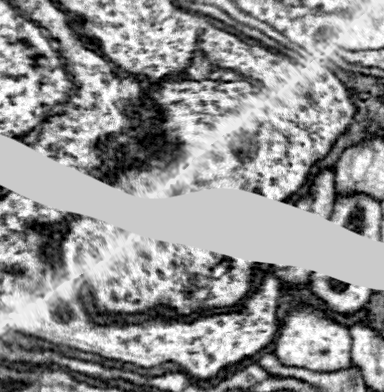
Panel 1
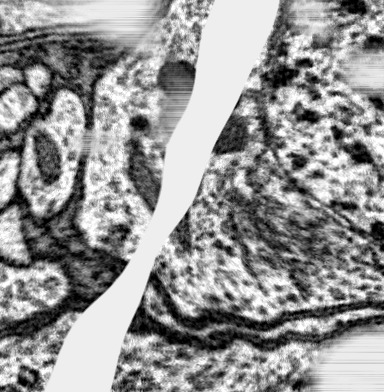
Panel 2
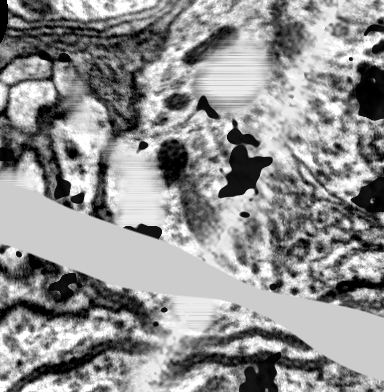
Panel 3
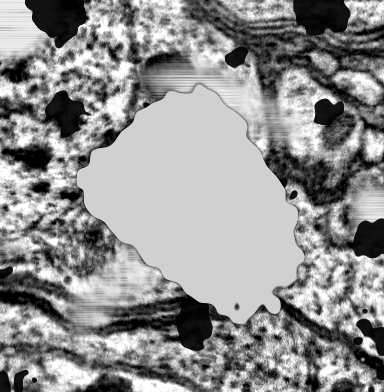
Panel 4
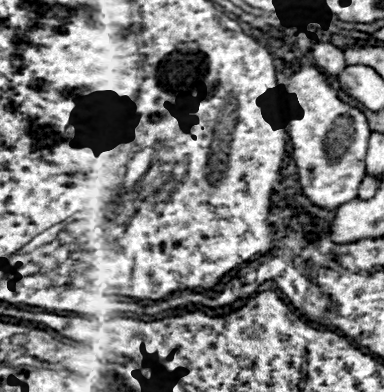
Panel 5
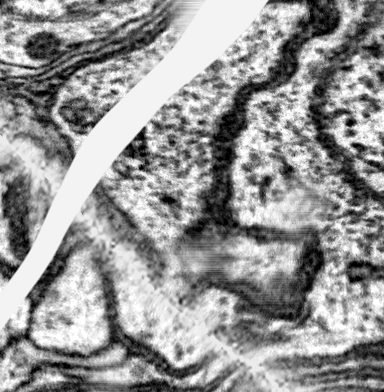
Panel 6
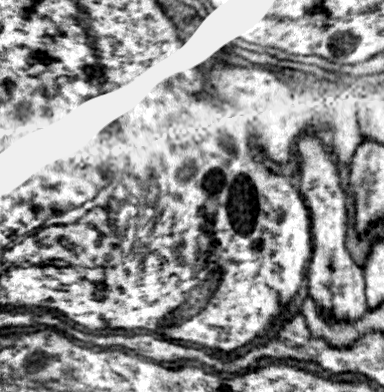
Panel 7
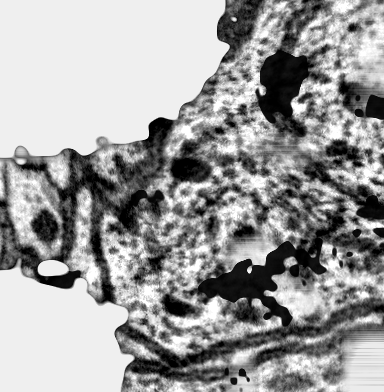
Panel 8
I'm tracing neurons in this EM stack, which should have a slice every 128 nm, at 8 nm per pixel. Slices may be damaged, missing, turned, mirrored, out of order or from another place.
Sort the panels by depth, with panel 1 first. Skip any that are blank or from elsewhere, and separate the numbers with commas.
1, 6, 8, 7, 3, 2, 5, 4

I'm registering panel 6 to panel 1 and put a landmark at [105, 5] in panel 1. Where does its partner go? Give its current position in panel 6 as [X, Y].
[295, 31]

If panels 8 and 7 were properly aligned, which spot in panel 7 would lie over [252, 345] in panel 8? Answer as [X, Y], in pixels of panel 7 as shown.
[161, 347]

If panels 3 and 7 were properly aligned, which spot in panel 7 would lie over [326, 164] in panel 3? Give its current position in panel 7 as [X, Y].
[82, 188]

